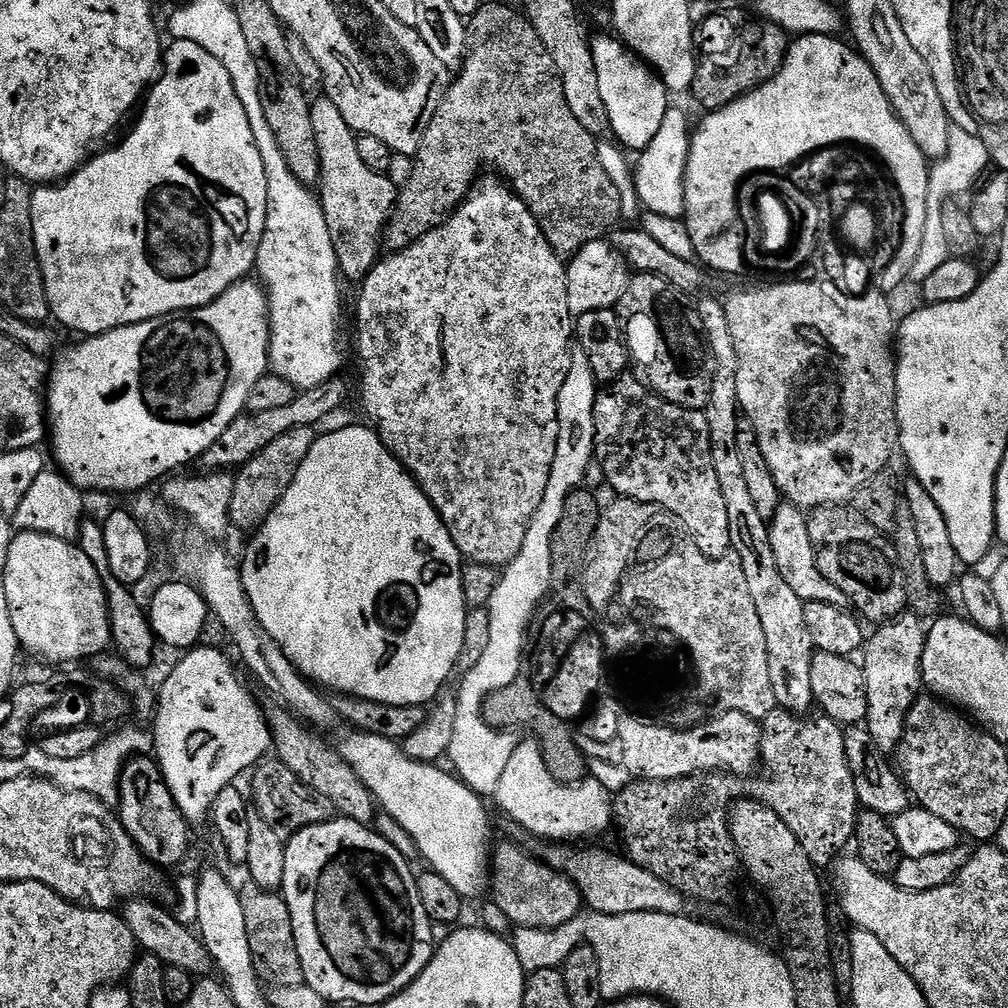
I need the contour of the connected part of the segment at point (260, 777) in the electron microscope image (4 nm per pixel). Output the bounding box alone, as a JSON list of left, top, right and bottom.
[251,758,337,838]

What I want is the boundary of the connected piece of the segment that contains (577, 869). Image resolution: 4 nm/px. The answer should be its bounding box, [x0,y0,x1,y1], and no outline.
[546,846,686,915]

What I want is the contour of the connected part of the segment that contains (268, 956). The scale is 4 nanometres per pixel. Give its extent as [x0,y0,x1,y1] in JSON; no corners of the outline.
[239,882,304,986]

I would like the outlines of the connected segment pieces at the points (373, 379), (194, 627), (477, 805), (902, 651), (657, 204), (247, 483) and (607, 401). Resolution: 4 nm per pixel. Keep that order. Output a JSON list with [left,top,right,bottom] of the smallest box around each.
[[356,183,574,570],[76,518,206,670],[338,730,491,899],[862,614,928,754],[634,106,690,221],[228,427,318,530],[594,374,732,560]]

